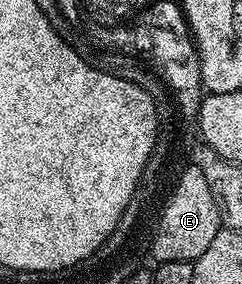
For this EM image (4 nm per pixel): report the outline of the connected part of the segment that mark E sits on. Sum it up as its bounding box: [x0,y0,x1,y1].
[149,164,221,263]

